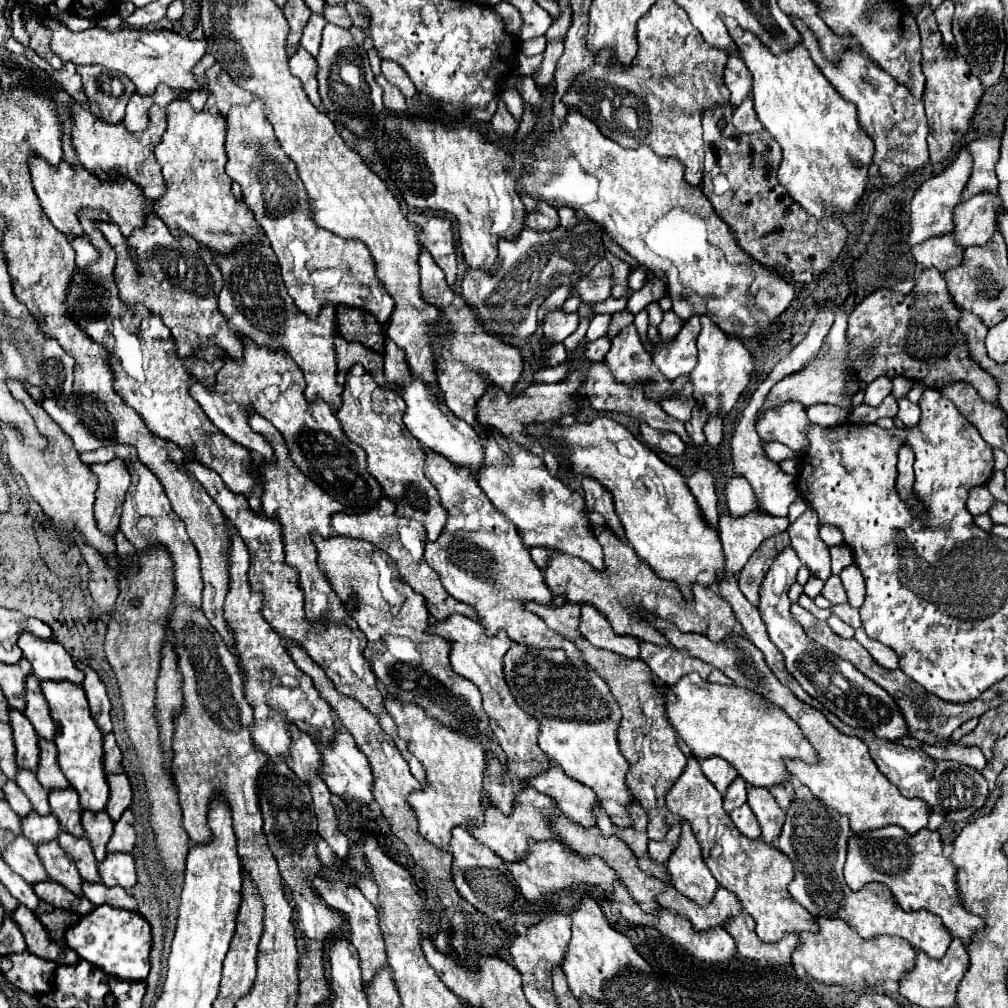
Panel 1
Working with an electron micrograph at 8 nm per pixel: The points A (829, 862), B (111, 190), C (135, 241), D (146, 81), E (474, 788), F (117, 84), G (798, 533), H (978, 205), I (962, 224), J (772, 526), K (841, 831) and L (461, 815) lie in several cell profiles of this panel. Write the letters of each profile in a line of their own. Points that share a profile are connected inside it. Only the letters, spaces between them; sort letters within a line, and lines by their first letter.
A K
B
C
D
E L
F
G
H I
J

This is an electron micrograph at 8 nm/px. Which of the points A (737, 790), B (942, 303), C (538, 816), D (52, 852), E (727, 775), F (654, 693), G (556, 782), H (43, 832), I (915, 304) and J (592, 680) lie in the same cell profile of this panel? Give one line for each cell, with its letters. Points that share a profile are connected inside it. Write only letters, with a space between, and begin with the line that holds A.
A
B I
C
D
E
F
G
H
J

